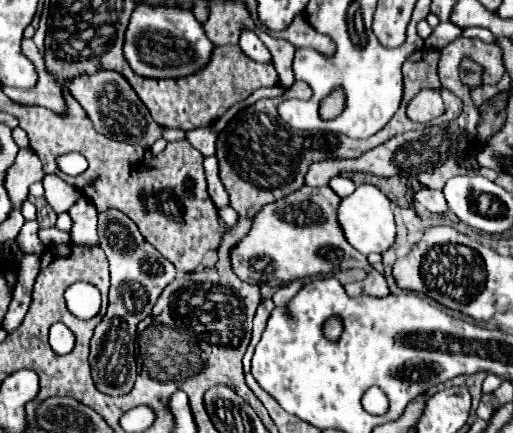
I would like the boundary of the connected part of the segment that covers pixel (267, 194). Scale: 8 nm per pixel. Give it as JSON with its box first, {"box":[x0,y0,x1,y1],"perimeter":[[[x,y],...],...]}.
{"box":[218,51,462,223],"perimeter":[[[416,51],[412,57],[406,59],[406,63],[402,65],[402,75],[404,75],[402,105],[400,105],[398,113],[388,121],[388,125],[370,139],[350,139],[350,137],[334,135],[334,133],[332,135],[312,133],[312,137],[310,137],[310,131],[298,131],[298,129],[292,129],[290,125],[284,125],[284,121],[280,121],[280,115],[274,109],[278,105],[276,99],[268,99],[268,101],[262,99],[262,101],[246,107],[244,111],[240,111],[226,125],[226,129],[222,131],[222,135],[218,139],[220,179],[230,195],[230,205],[238,211],[240,221],[246,219],[250,223],[254,213],[260,211],[262,205],[278,201],[278,199],[290,195],[292,191],[300,189],[304,185],[304,175],[306,175],[310,163],[322,161],[322,159],[354,159],[400,133],[418,129],[418,125],[406,117],[406,105],[422,89],[440,87],[438,91],[444,91],[448,123],[452,119],[456,119],[462,113],[462,101],[440,85],[438,75],[436,75],[436,59],[438,59],[436,51],[432,51],[432,59],[430,59],[430,53],[424,53],[424,51],[422,51],[422,55],[420,55],[420,51]]]}

